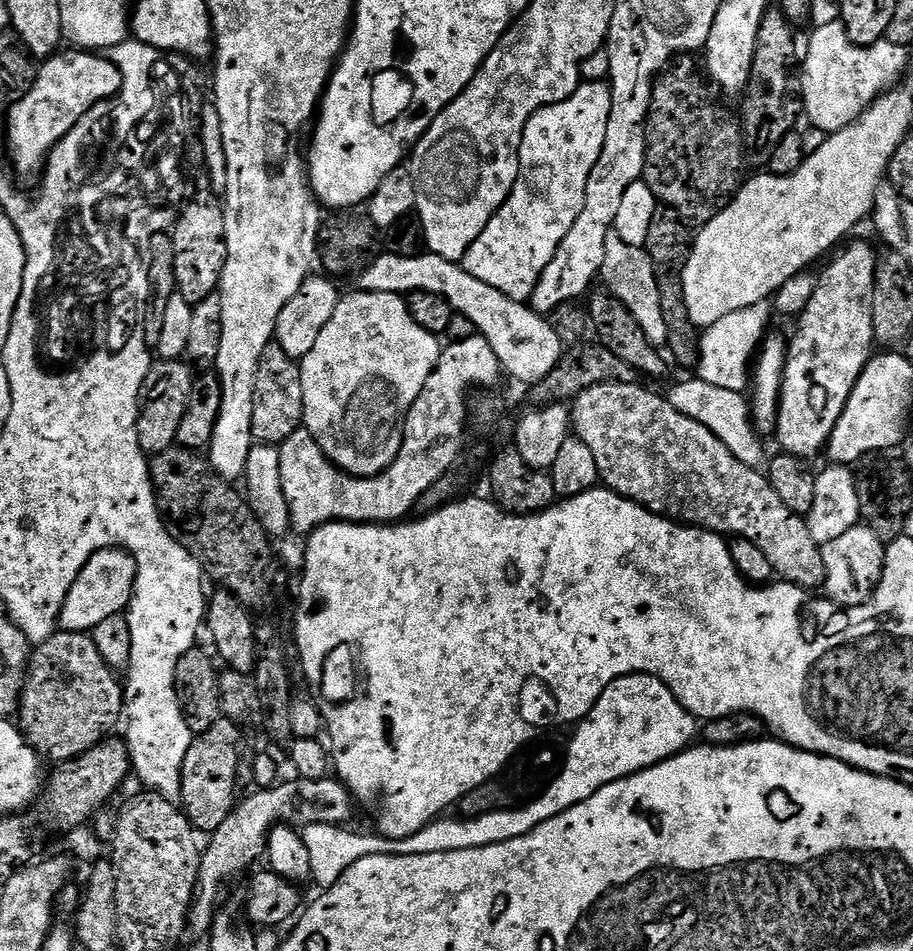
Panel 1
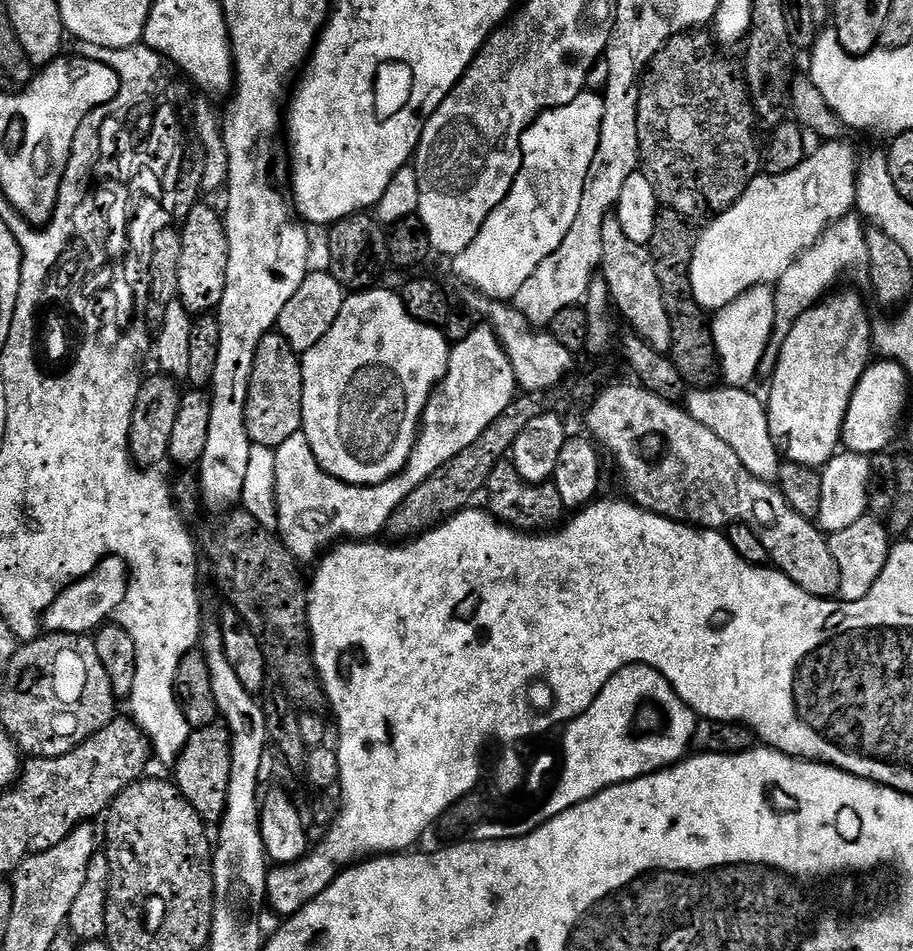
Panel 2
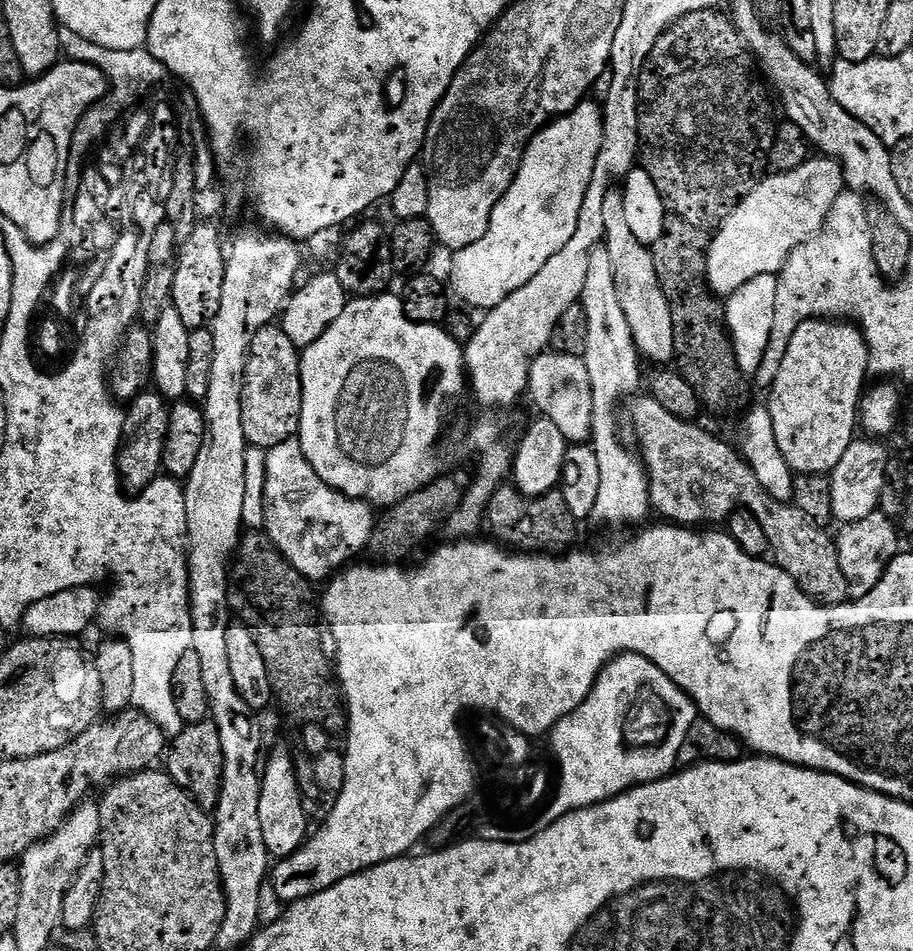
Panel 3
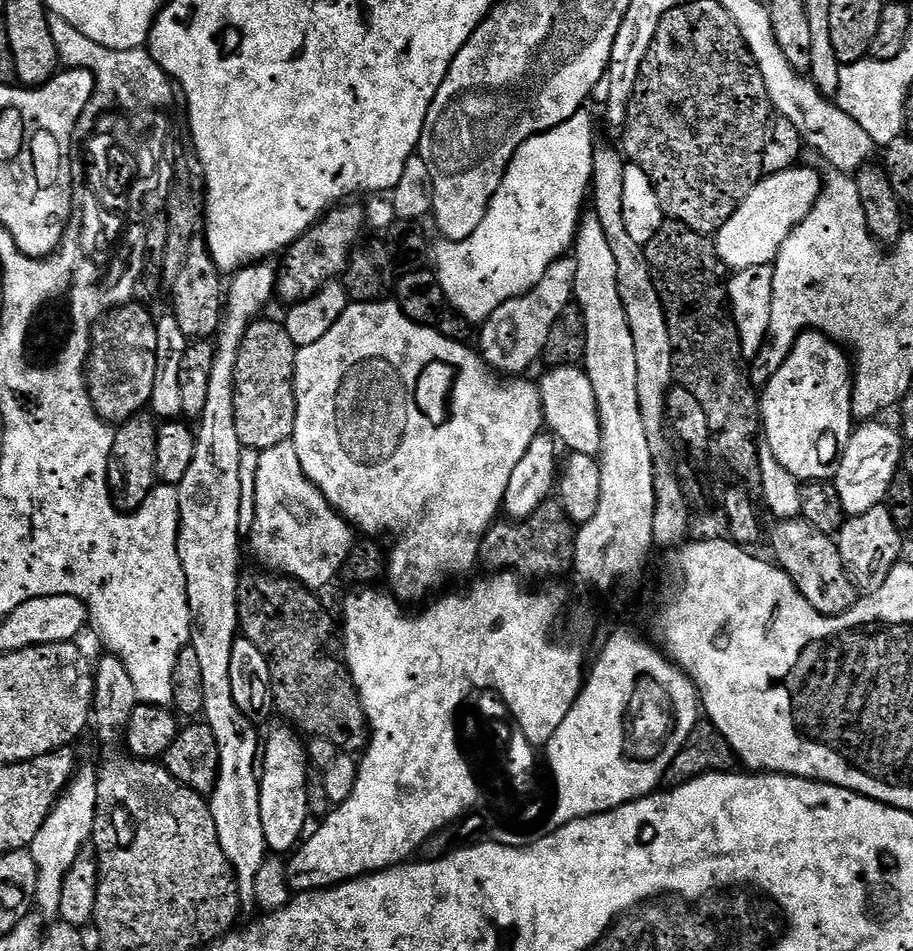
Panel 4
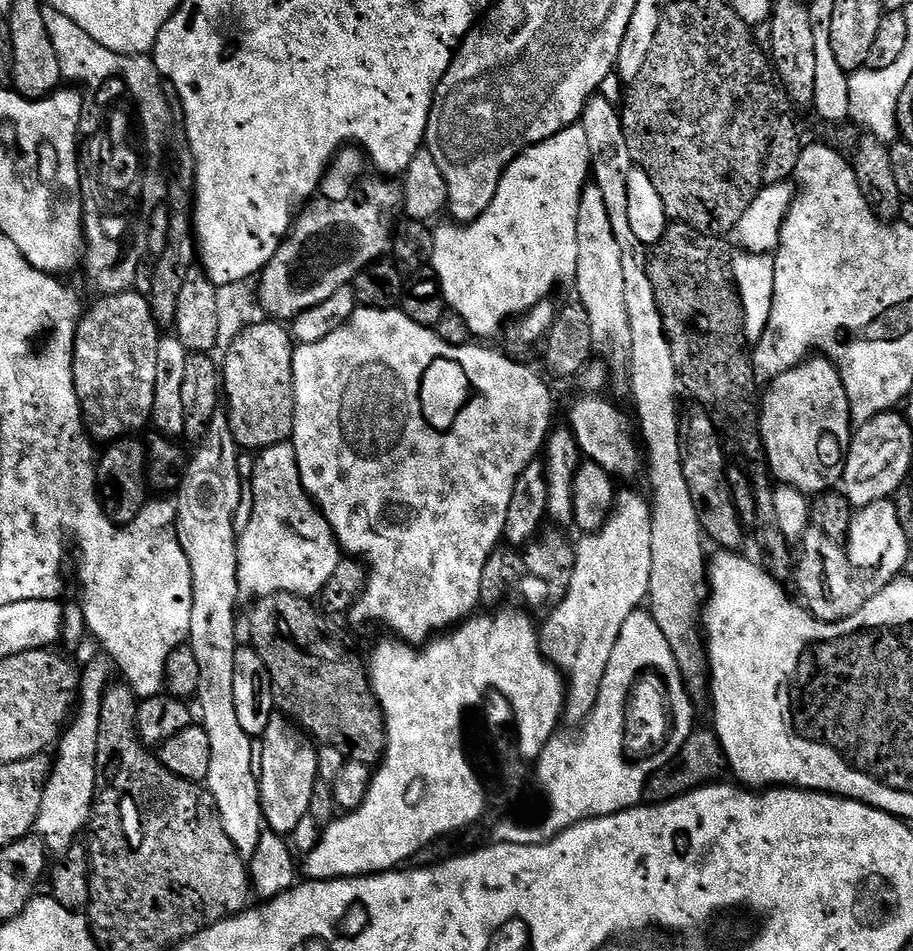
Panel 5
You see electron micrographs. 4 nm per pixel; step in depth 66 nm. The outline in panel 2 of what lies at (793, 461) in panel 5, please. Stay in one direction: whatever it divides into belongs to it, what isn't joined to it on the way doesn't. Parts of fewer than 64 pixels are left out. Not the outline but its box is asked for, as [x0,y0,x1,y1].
[766,291,874,470]

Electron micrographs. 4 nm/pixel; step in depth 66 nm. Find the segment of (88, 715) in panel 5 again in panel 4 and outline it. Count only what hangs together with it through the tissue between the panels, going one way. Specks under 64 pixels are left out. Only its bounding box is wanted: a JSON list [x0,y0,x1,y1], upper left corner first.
[30,764,98,918]

